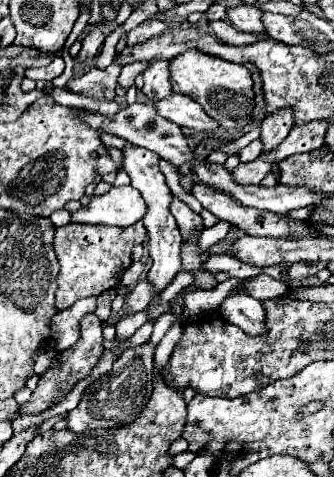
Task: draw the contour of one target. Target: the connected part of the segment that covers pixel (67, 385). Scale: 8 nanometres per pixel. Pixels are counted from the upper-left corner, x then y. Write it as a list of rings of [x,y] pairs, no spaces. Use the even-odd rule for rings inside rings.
[[[88,314],[82,318],[80,322],[80,340],[76,342],[76,346],[64,350],[62,354],[56,356],[54,364],[60,362],[60,366],[50,366],[42,376],[40,376],[40,382],[38,382],[38,388],[32,392],[32,398],[26,406],[20,408],[20,414],[40,414],[44,410],[48,410],[54,402],[60,402],[80,380],[84,380],[86,376],[90,376],[90,372],[94,370],[94,366],[100,362],[102,354],[104,354],[104,346],[102,346],[104,338],[102,338],[102,322],[94,316],[94,314]]]

